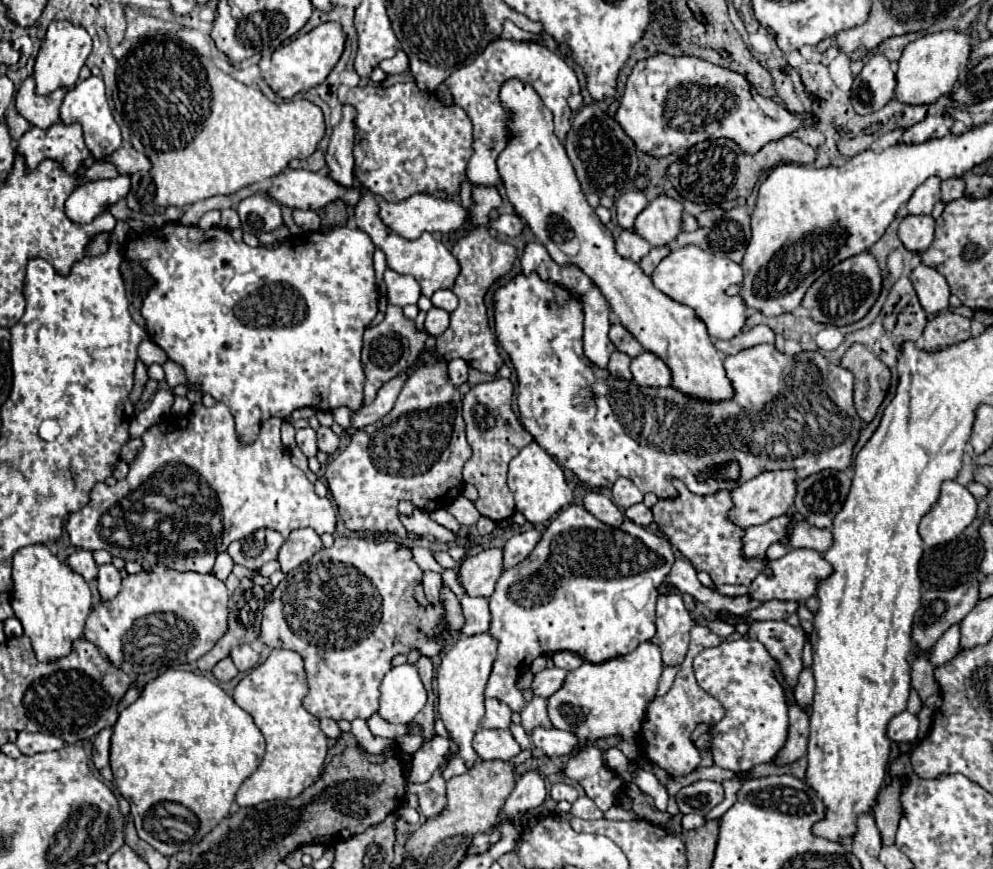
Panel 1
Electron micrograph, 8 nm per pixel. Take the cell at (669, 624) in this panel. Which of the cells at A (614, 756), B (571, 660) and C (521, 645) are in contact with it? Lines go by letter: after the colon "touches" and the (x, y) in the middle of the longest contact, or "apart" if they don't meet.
A: apart
B: apart
C: touches (655, 618)

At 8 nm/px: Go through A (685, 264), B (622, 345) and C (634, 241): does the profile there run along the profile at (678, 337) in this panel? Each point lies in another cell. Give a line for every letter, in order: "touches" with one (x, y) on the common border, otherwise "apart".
A: touches (682, 304)
B: touches (630, 333)
C: touches (620, 254)

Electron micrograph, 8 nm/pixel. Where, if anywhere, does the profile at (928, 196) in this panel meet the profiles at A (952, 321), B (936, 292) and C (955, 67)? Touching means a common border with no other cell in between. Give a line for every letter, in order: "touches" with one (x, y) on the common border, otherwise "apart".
A: apart
B: apart
C: apart

